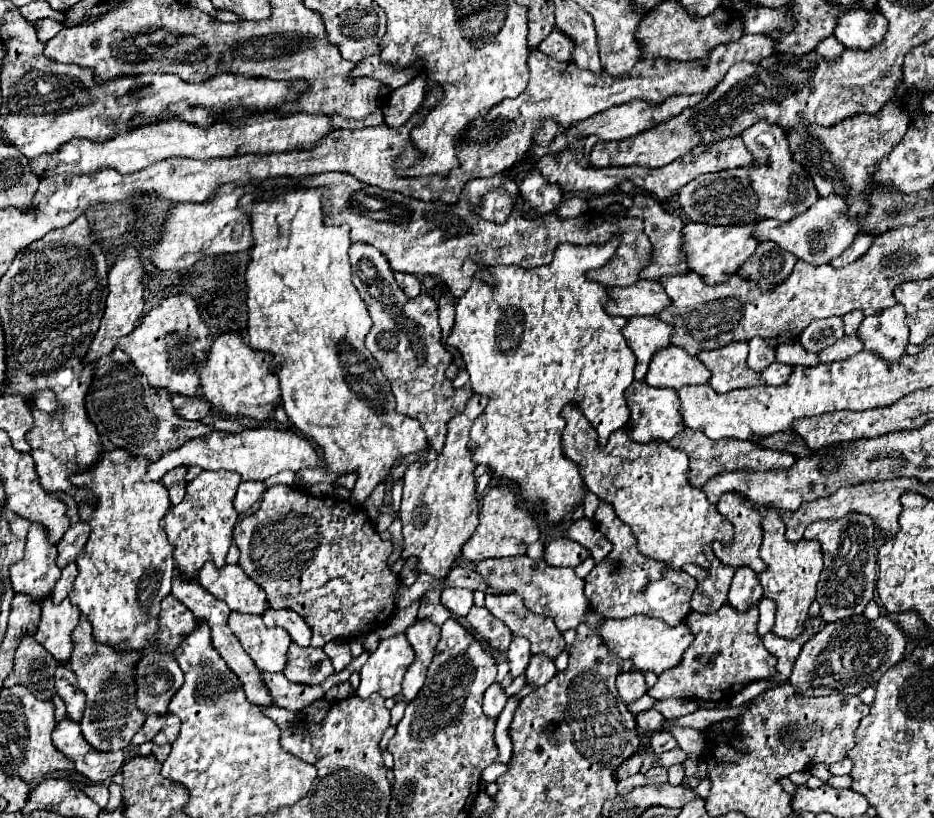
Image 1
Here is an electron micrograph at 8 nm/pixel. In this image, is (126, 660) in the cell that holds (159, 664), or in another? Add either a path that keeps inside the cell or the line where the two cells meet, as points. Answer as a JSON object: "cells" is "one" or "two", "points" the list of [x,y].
{"cells":"two","points":[[142,655],[142,660],[137,664],[136,679],[138,690],[136,703],[138,704],[138,707],[142,711],[144,711],[144,713],[147,714]]}

